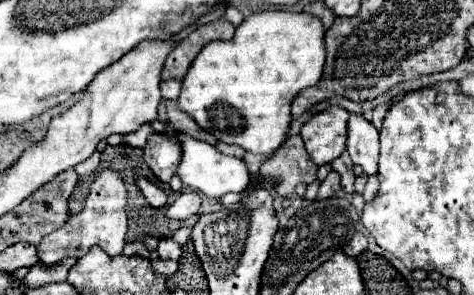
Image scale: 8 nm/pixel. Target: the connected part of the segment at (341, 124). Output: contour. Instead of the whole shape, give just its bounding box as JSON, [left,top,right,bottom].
[301,106,349,166]

